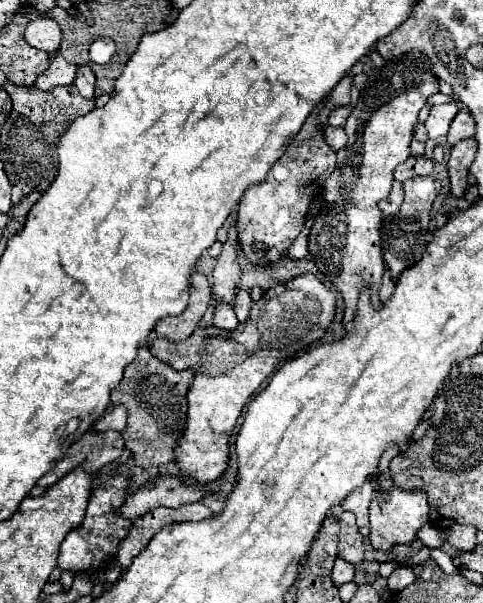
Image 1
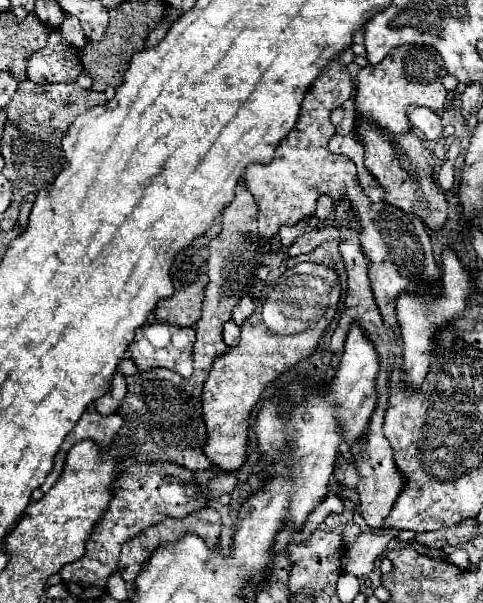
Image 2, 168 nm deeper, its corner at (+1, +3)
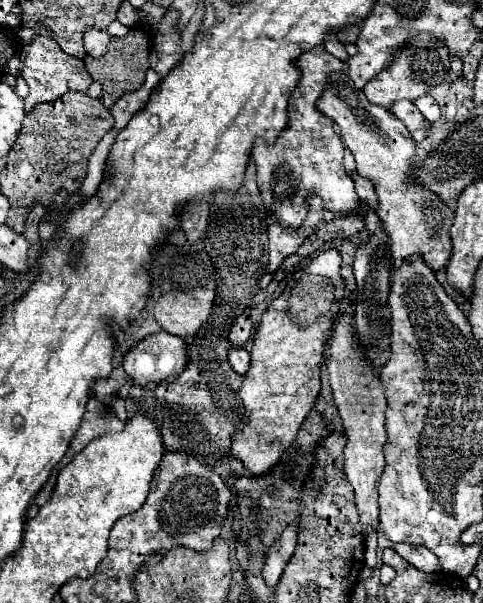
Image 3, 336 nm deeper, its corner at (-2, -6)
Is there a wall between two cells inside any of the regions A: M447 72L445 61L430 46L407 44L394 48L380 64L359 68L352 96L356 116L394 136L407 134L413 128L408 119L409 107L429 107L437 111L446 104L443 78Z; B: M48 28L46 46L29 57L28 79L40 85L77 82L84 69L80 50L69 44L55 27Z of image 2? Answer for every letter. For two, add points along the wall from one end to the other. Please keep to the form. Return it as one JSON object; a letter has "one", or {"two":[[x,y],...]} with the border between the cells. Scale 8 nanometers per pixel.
{"A":"one","B":"one"}

